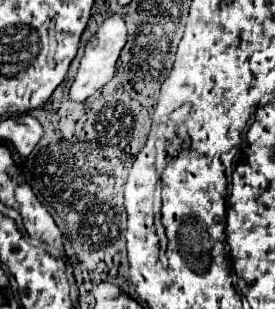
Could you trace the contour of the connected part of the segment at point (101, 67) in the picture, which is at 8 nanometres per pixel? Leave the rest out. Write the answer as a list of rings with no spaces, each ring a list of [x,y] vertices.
[[[110,16],[100,28],[98,32],[88,40],[86,48],[84,48],[84,56],[80,60],[80,68],[78,68],[78,74],[70,86],[70,100],[74,102],[82,102],[86,100],[88,96],[92,96],[94,92],[98,92],[106,82],[112,80],[114,76],[114,66],[116,66],[116,60],[120,56],[120,50],[124,48],[126,44],[126,24],[120,16]]]

